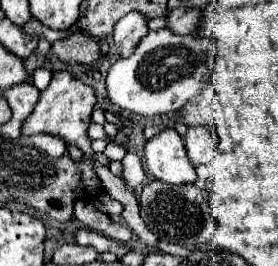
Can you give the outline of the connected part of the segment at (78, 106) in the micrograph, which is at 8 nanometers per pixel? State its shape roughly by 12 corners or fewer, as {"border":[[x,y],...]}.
{"border":[[55,72],[23,134],[59,136],[93,158],[95,90]]}

